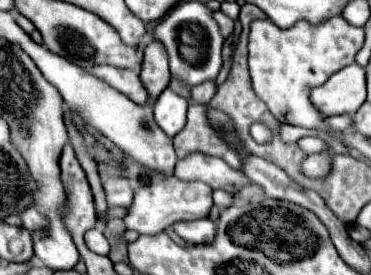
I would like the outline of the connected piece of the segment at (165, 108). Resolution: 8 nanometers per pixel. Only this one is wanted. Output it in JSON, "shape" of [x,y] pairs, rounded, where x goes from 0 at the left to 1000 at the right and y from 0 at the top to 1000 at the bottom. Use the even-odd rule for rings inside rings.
{"shape":[[[445,324],[412,375],[418,440],[423,455],[456,491],[472,498],[499,462],[499,418],[504,418],[504,360],[466,338],[461,324]]]}

